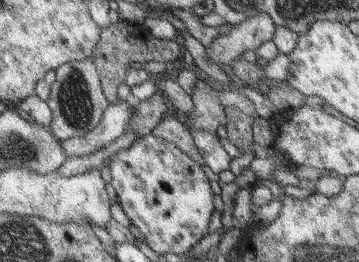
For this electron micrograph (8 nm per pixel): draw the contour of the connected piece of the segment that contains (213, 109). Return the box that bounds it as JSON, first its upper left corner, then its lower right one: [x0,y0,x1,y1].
[186,80,258,134]

